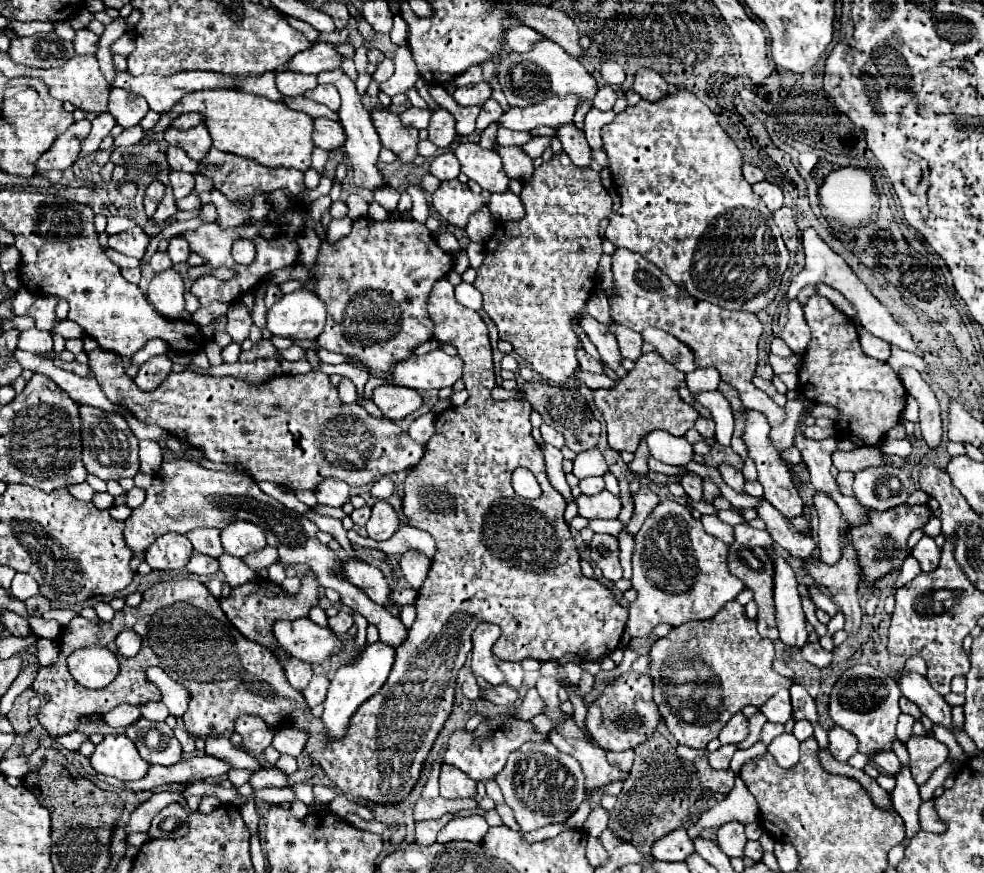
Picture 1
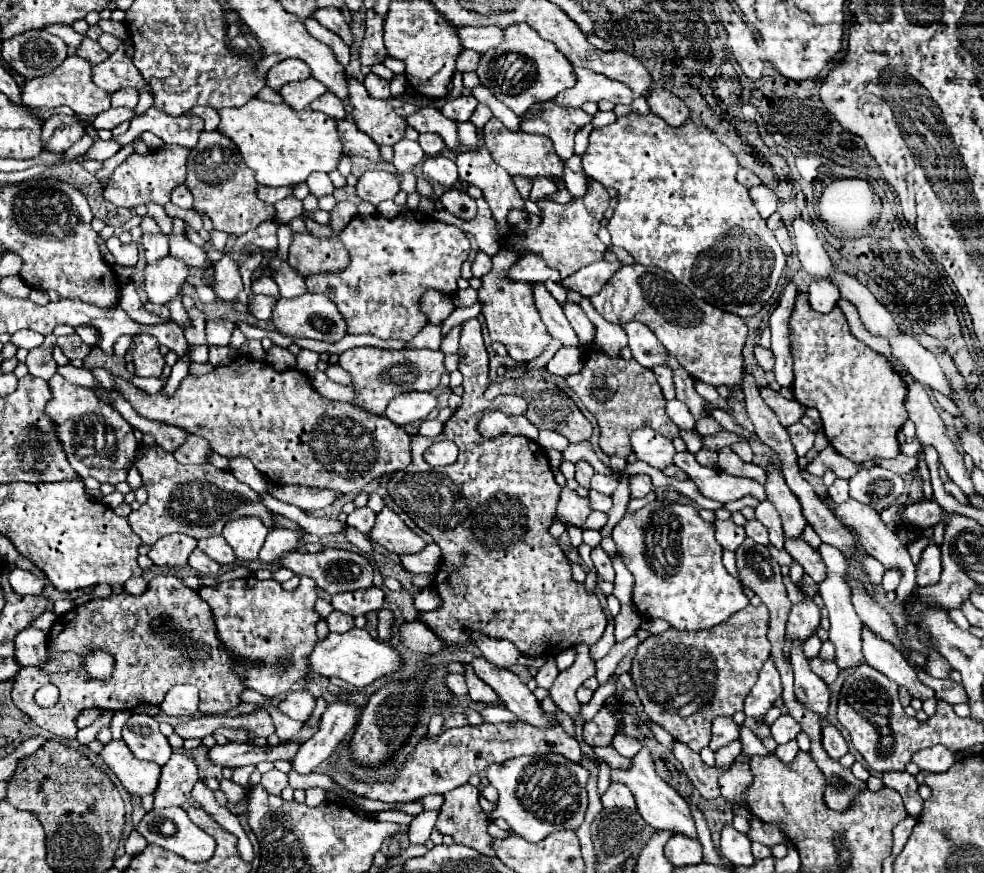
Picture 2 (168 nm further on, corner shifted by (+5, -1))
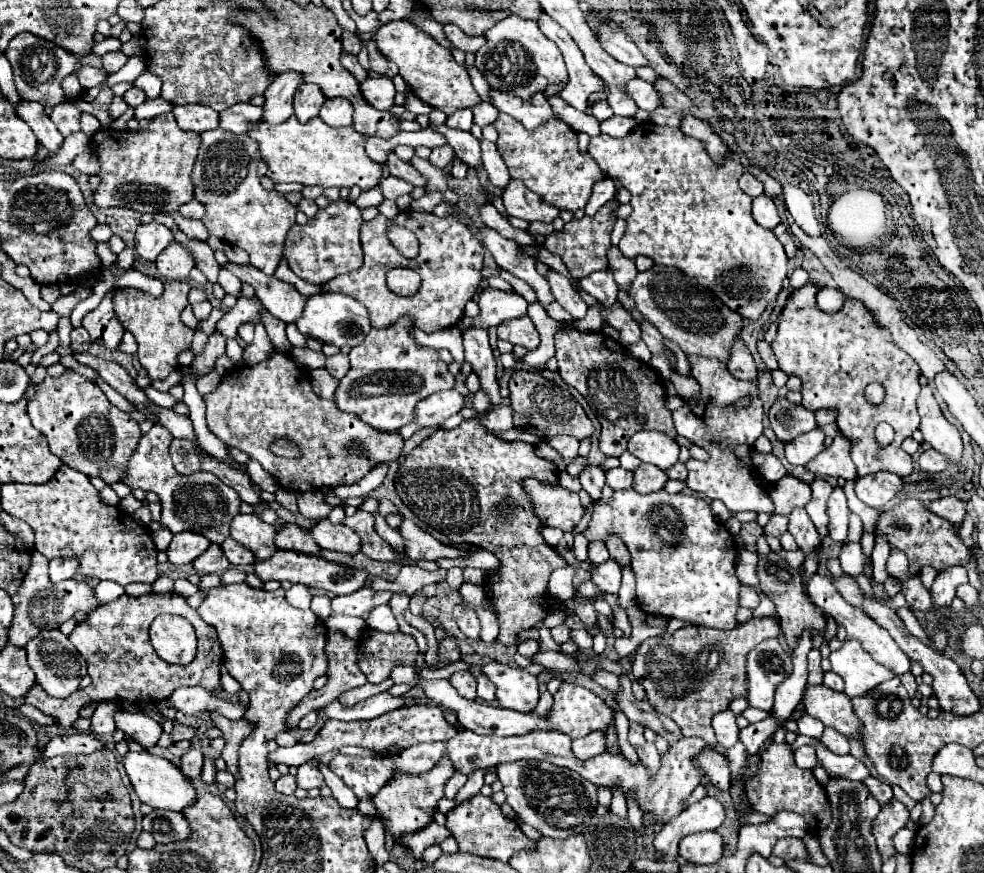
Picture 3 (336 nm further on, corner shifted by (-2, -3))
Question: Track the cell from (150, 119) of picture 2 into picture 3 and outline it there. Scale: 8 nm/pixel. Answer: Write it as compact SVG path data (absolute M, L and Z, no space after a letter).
M185 104L185 106L175 106L173 114L177 118L177 124L183 130L191 130L191 132L205 132L205 130L213 130L219 126L219 112L215 112L209 106L201 106L201 104Z

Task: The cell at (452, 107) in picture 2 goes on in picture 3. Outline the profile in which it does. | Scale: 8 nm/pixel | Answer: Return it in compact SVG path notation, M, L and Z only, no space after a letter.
M465 108L465 110L457 110L457 112L453 112L451 116L447 116L447 122L445 122L445 124L447 124L449 128L469 132L471 126L473 126L473 112L471 112L471 108Z

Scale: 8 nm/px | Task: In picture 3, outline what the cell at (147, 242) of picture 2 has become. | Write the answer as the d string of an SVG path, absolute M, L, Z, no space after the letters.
M139 224L135 234L135 252L145 260L155 260L173 240L173 232L163 224Z

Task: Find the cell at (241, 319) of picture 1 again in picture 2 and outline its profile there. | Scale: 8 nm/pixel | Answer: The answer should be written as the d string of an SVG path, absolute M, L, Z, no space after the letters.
M210 320L206 324L206 338L210 346L228 346L236 324L232 320Z

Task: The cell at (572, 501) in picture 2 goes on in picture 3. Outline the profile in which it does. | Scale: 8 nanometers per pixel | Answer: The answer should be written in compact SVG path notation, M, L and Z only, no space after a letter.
M525 478L523 490L531 498L535 516L543 526L571 532L573 526L583 518L585 510L579 496L561 484L545 484L535 478Z

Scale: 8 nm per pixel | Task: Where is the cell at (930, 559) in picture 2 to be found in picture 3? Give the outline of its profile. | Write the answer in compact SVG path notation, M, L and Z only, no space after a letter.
M955 566L953 570L945 570L945 574L937 574L933 588L931 588L931 598L933 598L933 608L949 608L953 598L955 598L955 588L959 584L968 583L967 570L963 566Z

